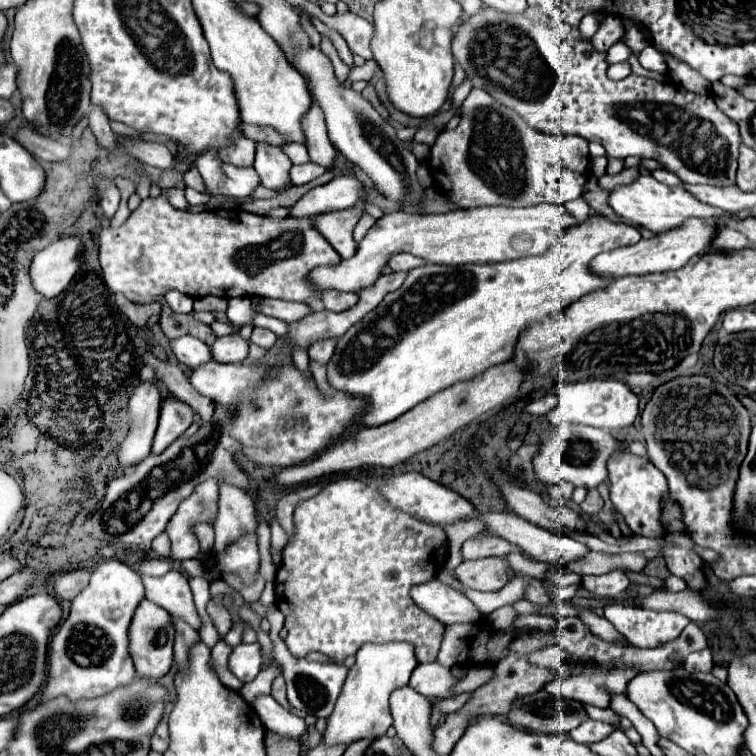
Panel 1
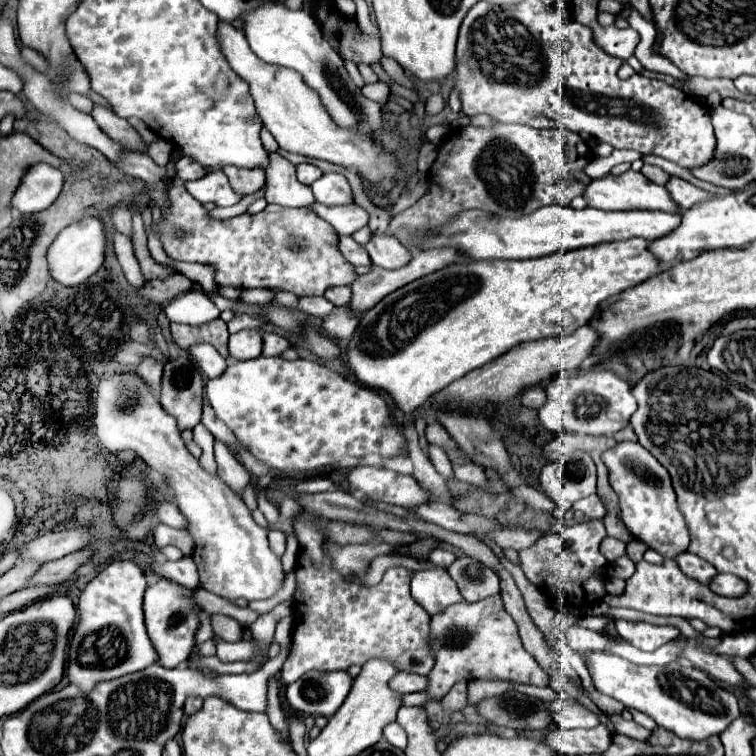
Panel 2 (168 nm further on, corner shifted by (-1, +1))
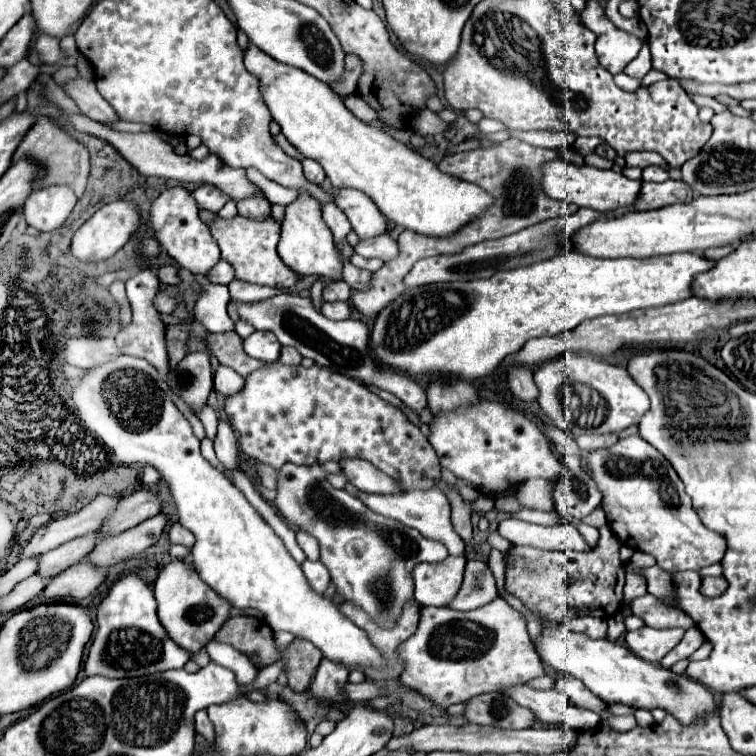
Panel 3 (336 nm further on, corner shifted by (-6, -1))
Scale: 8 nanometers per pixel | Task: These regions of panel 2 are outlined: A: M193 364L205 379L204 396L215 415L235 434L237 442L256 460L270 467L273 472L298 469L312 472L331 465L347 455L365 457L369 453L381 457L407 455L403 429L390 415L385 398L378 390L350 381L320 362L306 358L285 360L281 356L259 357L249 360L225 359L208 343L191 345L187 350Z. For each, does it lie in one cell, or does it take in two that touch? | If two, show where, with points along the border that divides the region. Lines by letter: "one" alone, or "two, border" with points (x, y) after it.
A: two, border (229, 360), (220, 374), (205, 379)

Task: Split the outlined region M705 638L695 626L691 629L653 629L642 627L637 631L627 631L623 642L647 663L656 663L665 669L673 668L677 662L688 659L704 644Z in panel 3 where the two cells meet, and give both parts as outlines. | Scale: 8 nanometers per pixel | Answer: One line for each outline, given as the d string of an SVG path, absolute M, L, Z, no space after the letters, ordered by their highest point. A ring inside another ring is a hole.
M645 626L637 631L625 632L623 642L644 662L659 664L680 643L684 635L685 630L681 628L653 629Z
M695 626L685 630L684 638L661 659L659 664L664 666L665 669L673 668L677 662L688 659L692 653L698 651L701 645L704 644L704 640L705 638Z

